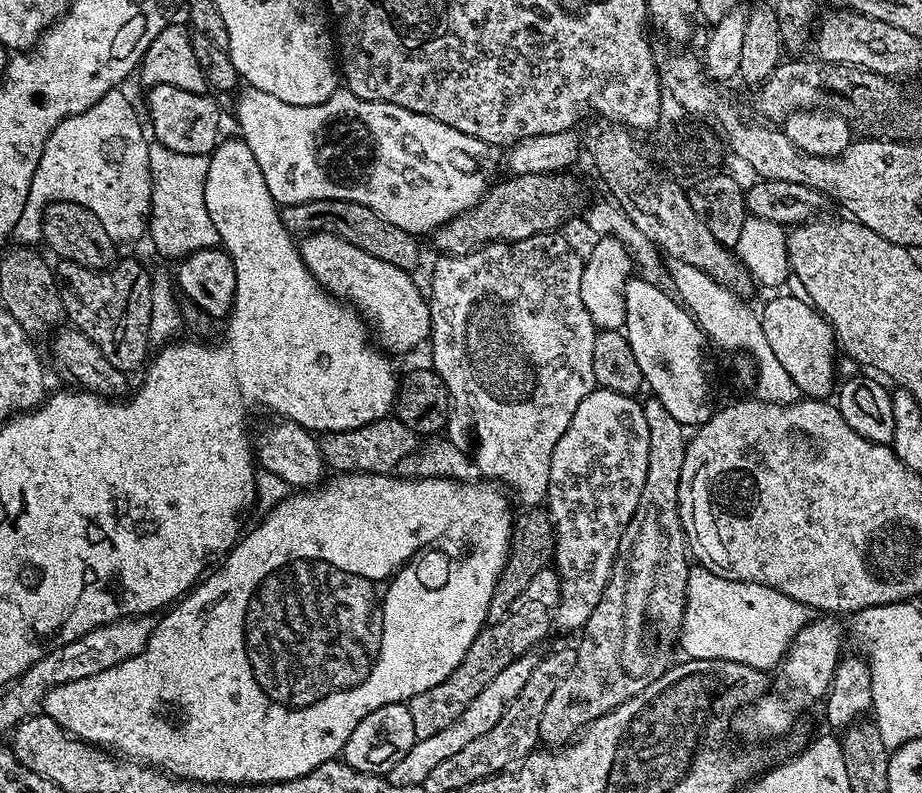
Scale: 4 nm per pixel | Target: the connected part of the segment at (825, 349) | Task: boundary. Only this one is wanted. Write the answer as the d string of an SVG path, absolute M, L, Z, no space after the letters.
M778 296L768 301L760 310L760 325L770 350L777 355L778 362L798 386L801 395L807 399L827 399L836 386L834 362L836 352L838 356L838 342L831 324L809 301L797 296Z

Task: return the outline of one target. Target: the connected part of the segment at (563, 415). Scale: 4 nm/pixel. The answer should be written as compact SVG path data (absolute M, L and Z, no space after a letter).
M556 230L511 242L485 244L483 248L465 256L441 255L439 259L440 261L432 268L432 296L430 292L428 300L432 323L430 367L433 372L440 375L442 382L446 382L446 390L450 390L452 413L448 416L446 436L452 440L454 446L471 453L474 462L478 464L481 477L492 482L499 482L505 489L511 490L514 496L516 491L515 499L517 501L520 499L524 506L543 505L548 495L550 458L554 454L554 446L566 434L578 404L597 387L594 378L594 338L598 329L593 324L580 293L584 260L575 252L567 237Z

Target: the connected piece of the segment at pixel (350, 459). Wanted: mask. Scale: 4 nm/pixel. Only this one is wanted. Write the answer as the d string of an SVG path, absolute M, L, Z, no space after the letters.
M395 414L380 416L373 424L363 424L354 430L325 432L319 437L319 441L325 465L336 474L350 472L392 474L395 473L402 458L406 458L418 447L416 432L410 430L410 426L405 426Z

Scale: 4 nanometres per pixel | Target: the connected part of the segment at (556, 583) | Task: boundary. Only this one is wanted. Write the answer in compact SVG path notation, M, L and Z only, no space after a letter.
M546 567L534 574L530 581L530 589L544 591L544 597L536 596L533 600L524 598L513 607L507 616L503 616L497 624L488 624L472 639L470 650L466 650L466 658L458 662L454 674L450 678L442 678L438 686L430 686L430 690L422 690L422 694L414 694L408 699L407 706L410 710L410 719L414 722L414 734L417 740L431 738L438 734L438 730L446 730L450 722L454 722L486 690L488 683L498 675L501 670L506 670L510 662L522 658L526 653L533 651L536 643L554 628L554 609L556 601L560 598L560 575L553 567Z

